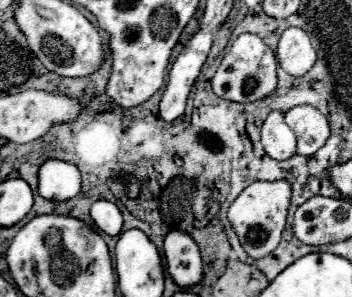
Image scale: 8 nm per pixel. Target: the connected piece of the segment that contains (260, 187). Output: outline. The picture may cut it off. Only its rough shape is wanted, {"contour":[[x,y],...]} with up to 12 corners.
{"contour":[[259,180],[227,218],[251,258],[277,248],[291,184]]}

